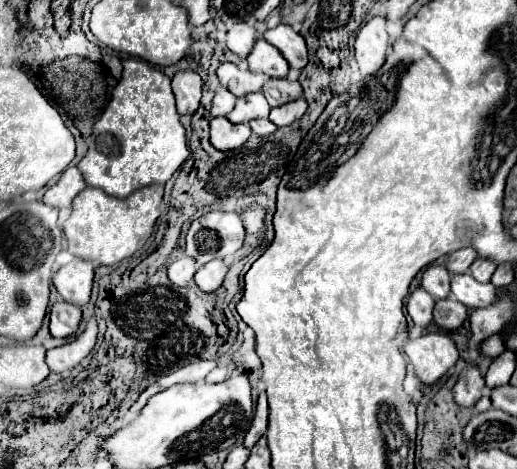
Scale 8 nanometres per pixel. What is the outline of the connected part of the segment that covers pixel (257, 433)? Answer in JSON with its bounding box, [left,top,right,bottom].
[244,390,268,450]

